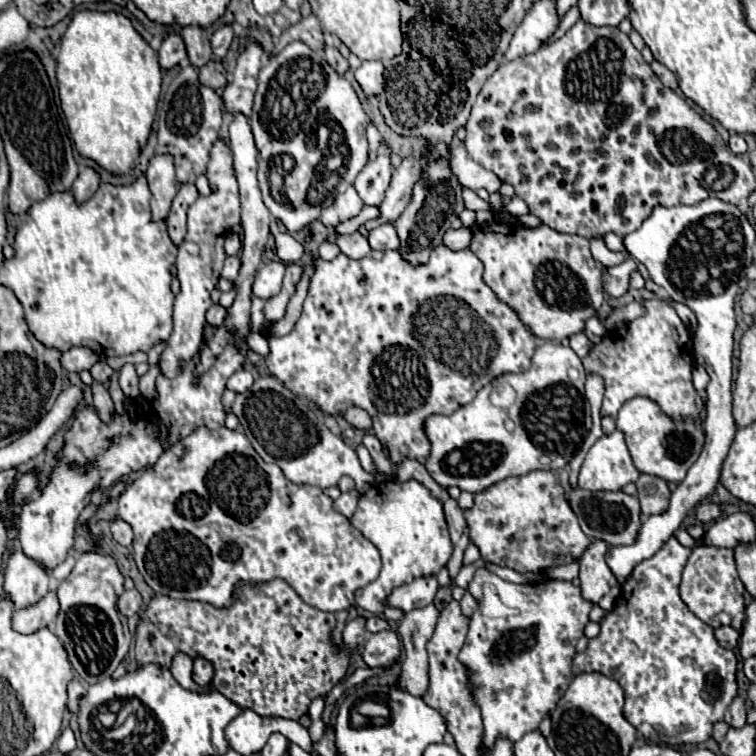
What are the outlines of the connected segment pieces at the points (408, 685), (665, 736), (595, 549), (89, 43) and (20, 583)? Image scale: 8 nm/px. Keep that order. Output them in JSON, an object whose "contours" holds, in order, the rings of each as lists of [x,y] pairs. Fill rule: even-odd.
{"contours":[[[[432,604],[420,610],[412,610],[404,614],[398,628],[406,658],[402,658],[400,662],[400,674],[396,684],[398,684],[398,690],[410,692],[412,696],[426,694],[426,686],[428,686],[426,642],[434,632],[438,614],[440,612]]],[[[672,536],[672,538],[668,538],[668,540],[664,542],[664,546],[662,546],[652,558],[642,560],[642,562],[632,570],[630,578],[622,584],[622,592],[620,592],[620,596],[618,596],[618,600],[616,600],[616,604],[614,604],[614,610],[604,616],[604,620],[602,620],[602,624],[600,624],[600,626],[602,626],[600,636],[596,636],[596,638],[592,638],[592,640],[588,642],[586,652],[574,656],[574,666],[572,666],[574,674],[580,674],[580,672],[600,672],[600,674],[604,674],[604,676],[608,676],[608,678],[614,678],[614,680],[622,686],[622,690],[624,690],[624,708],[622,708],[624,718],[626,718],[644,738],[648,738],[650,742],[660,742],[660,744],[668,744],[668,746],[706,742],[706,740],[710,738],[710,734],[712,734],[714,722],[718,722],[718,720],[724,718],[724,712],[726,712],[726,708],[730,706],[730,702],[734,700],[734,694],[738,694],[738,686],[736,686],[736,654],[734,654],[732,650],[722,648],[722,646],[716,642],[714,630],[712,630],[708,624],[704,624],[700,618],[696,618],[696,616],[688,610],[688,606],[682,602],[682,598],[680,598],[680,594],[678,594],[682,570],[684,570],[684,566],[686,566],[688,556],[690,556],[690,548],[684,548],[684,546]]],[[[594,540],[588,550],[578,560],[580,564],[580,590],[582,598],[588,602],[598,604],[602,596],[610,592],[612,570],[606,564],[606,550],[608,546],[602,540]]],[[[76,12],[66,34],[62,36],[56,80],[60,94],[60,108],[66,116],[70,138],[80,156],[94,160],[102,170],[110,174],[128,174],[146,146],[152,122],[156,116],[156,106],[160,98],[162,70],[156,52],[142,40],[134,30],[130,20],[116,12]]],[[[14,550],[4,570],[4,592],[12,600],[14,610],[34,606],[48,592],[48,574],[22,550]]]]}

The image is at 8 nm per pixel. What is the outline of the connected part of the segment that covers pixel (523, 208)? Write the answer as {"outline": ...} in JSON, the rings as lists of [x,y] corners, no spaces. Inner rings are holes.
{"outline":[[[514,196],[510,200],[510,204],[504,204],[504,208],[512,214],[512,216],[522,216],[522,214],[530,214],[530,208],[526,206],[526,202],[522,202],[522,198]]]}

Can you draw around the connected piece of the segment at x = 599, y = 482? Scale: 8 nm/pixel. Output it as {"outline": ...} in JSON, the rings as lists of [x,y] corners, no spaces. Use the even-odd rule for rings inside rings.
{"outline":[[[614,430],[610,436],[602,436],[586,454],[580,474],[578,488],[600,492],[600,490],[622,490],[626,484],[636,482],[640,472],[632,464],[630,452],[624,442],[624,434]]]}

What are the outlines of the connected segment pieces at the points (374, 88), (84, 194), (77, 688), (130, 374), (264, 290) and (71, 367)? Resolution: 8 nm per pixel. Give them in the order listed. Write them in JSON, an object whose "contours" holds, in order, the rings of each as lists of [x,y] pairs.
{"contours":[[[[378,60],[362,62],[362,66],[356,70],[356,80],[366,96],[380,96],[380,92],[384,90],[382,72],[384,72],[384,66]]],[[[86,168],[78,174],[78,178],[74,180],[72,184],[72,196],[78,204],[84,204],[100,186],[100,176],[92,170],[92,168]]],[[[72,678],[70,680],[70,686],[68,686],[68,708],[70,712],[76,712],[78,710],[78,698],[86,692],[86,688],[78,682],[78,678]]],[[[124,364],[122,370],[120,370],[120,376],[118,376],[118,384],[122,388],[122,392],[130,398],[138,398],[140,392],[138,392],[138,374],[134,370],[134,364]]],[[[268,262],[264,264],[252,284],[252,294],[260,300],[268,300],[272,296],[276,296],[282,288],[282,278],[284,278],[284,264],[282,262]]],[[[76,346],[70,348],[62,354],[62,366],[68,372],[82,372],[82,370],[90,370],[94,364],[98,362],[98,356],[86,348],[86,346]]]]}

